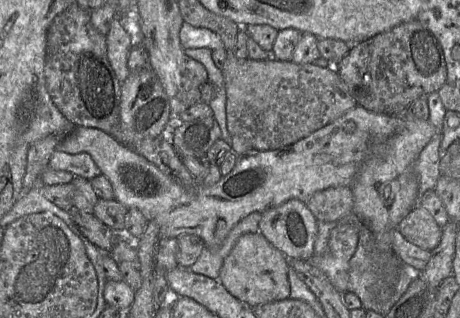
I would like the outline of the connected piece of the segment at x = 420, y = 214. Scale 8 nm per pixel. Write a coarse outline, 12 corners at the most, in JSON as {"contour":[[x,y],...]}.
{"contour":[[421,206],[402,220],[406,241],[430,253],[443,236]]}

